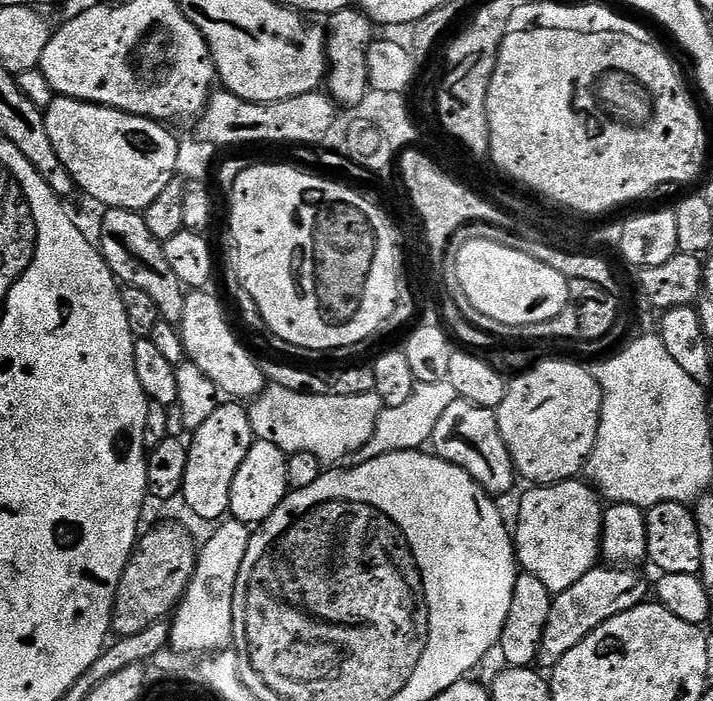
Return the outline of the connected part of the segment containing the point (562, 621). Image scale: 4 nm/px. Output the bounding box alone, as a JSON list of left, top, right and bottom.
[538,566,650,669]

